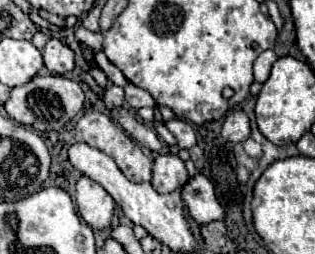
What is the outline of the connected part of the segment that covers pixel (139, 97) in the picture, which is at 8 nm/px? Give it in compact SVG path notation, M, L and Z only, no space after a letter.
M131 82L125 86L125 102L127 102L133 110L139 110L139 108L143 108L143 106L149 106L149 108L155 106L153 96L151 96L147 90L143 90L143 88L139 88L139 86L131 84Z

